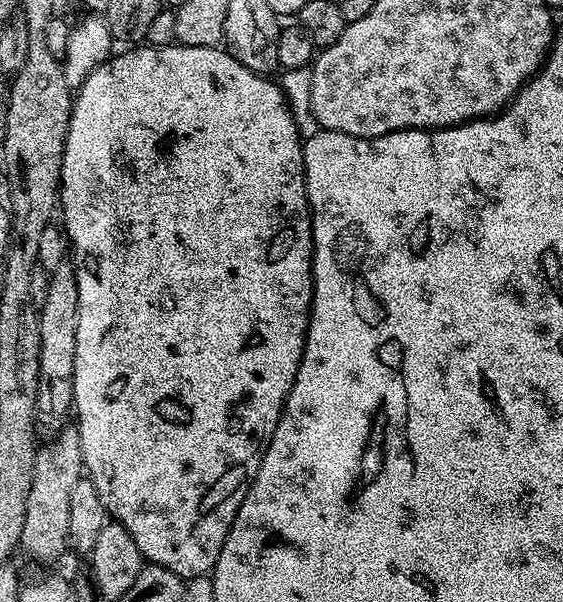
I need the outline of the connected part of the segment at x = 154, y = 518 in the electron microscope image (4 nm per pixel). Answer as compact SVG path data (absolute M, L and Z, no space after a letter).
M142 44L142 45L139 45L139 46L138 46L138 47L137 47L137 48L126 48L126 49L123 49L123 50L126 50L126 51L124 51L124 52L123 52L123 54L118 54L118 53L115 53L115 54L114 54L114 55L113 55L113 56L111 56L111 57L109 57L109 58L107 58L107 59L106 59L106 61L104 61L104 62L101 62L101 63L100 63L100 65L99 65L99 66L98 66L98 67L96 67L96 69L95 69L95 70L94 70L94 71L93 71L93 72L92 72L92 73L90 73L90 75L88 75L88 76L87 76L87 77L86 77L86 78L85 78L85 80L83 80L83 82L82 82L82 84L81 84L81 86L79 86L79 87L77 87L77 90L76 90L76 97L75 97L75 98L74 98L74 99L73 99L73 102L72 102L72 109L71 109L71 111L70 111L70 127L69 127L69 128L68 128L68 132L67 132L67 133L66 133L66 143L65 143L65 144L64 144L64 156L63 156L63 157L62 157L62 184L61 184L61 187L60 187L60 218L61 218L61 214L62 214L62 222L63 222L63 224L64 224L64 225L66 225L66 234L67 234L67 236L68 236L68 237L70 237L70 242L71 242L71 244L72 244L72 245L74 245L74 258L73 258L73 257L72 257L72 265L73 265L73 267L74 267L74 275L75 275L75 276L76 276L76 284L77 284L77 285L78 285L78 291L79 291L79 292L80 292L80 304L79 304L79 305L78 305L78 319L77 319L77 320L76 320L76 360L75 360L75 361L74 361L74 405L73 405L73 409L74 409L74 410L75 410L75 411L76 411L76 418L77 418L77 414L78 414L78 419L76 419L76 425L77 425L77 427L78 427L78 435L79 435L79 436L80 436L80 448L81 448L81 449L82 449L82 465L83 465L83 467L84 467L84 470L85 470L85 473L86 473L86 474L87 474L87 475L88 475L88 477L89 477L89 479L90 479L90 481L92 481L92 482L94 482L94 483L95 483L95 484L96 484L96 492L100 492L100 500L101 500L101 501L102 501L102 503L103 503L103 504L104 504L104 508L105 508L105 509L106 509L106 513L107 513L107 515L109 515L109 517L110 517L110 518L111 518L111 519L113 519L113 521L115 521L115 522L118 522L118 523L120 523L120 525L122 525L122 526L123 526L123 527L124 527L124 528L128 528L128 536L132 536L132 540L136 540L136 548L140 548L140 552L141 552L141 553L142 553L142 556L143 556L143 559L145 559L145 561L146 561L146 562L147 562L147 563L150 563L150 564L153 564L153 565L156 565L156 566L163 566L163 567L164 567L164 568L168 568L168 569L169 569L169 570L171 570L171 572L172 572L172 573L174 573L174 574L175 574L175 576L176 576L176 577L178 577L178 578L181 578L181 579L183 579L183 580L189 580L189 579L192 579L192 578L201 578L201 577L203 577L203 576L206 576L206 575L209 575L209 574L210 574L210 573L211 573L211 571L213 571L213 569L214 569L214 565L215 565L215 564L216 564L216 560L217 560L217 559L218 559L218 557L219 557L219 556L220 556L220 548L224 548L224 540L225 540L225 539L226 539L226 537L227 537L227 536L228 536L228 532L229 532L229 531L230 531L230 529L231 529L231 528L232 528L232 520L233 520L233 519L234 519L234 517L235 517L235 516L236 516L236 512L237 512L237 511L238 511L238 509L239 509L239 508L240 508L240 504L241 504L241 503L242 503L242 501L243 501L243 500L244 500L244 496L245 496L245 495L246 495L246 493L247 493L247 492L248 492L248 488L249 488L249 487L250 487L250 485L251 485L251 484L252 484L252 480L253 480L253 479L254 479L254 477L255 477L255 476L256 476L256 472L257 472L257 471L258 471L258 464L259 464L259 458L260 458L260 455L261 455L261 453L262 453L262 451L263 451L263 449L264 449L264 447L265 447L265 445L266 445L266 443L267 443L267 442L269 442L269 441L270 441L270 437L271 437L271 436L272 436L272 432L273 432L273 431L274 431L274 429L275 429L275 428L276 428L276 424L277 424L277 423L278 423L278 421L279 421L279 420L280 420L280 416L281 416L281 415L282 415L282 409L283 409L283 408L284 408L284 404L285 404L285 403L286 403L286 397L287 397L287 396L288 396L288 392L289 392L289 391L290 391L290 389L291 389L291 388L292 388L292 384L293 384L293 383L294 383L294 381L295 381L295 380L296 380L296 372L297 372L297 371L298 371L298 369L299 369L299 368L300 368L300 360L301 360L301 359L302 359L302 353L303 353L303 352L304 352L304 344L305 344L305 343L306 343L306 329L307 329L307 328L308 328L308 324L309 324L309 323L310 323L310 305L311 305L311 304L312 304L312 300L313 300L313 299L314 299L314 237L313 237L313 236L312 236L312 224L311 224L311 223L310 223L310 205L309 205L309 204L308 204L308 196L307 196L307 195L306 195L306 173L305 173L305 172L304 172L304 156L303 156L303 155L302 155L302 147L303 147L303 145L304 145L304 139L303 139L303 137L302 137L302 136L301 136L301 135L299 135L299 134L298 134L298 130L297 130L297 126L296 126L296 120L295 120L295 119L294 119L294 118L293 118L293 114L292 114L292 112L291 112L291 111L290 111L290 106L289 106L289 104L288 104L288 103L287 103L287 102L286 102L286 98L285 98L285 94L284 94L284 92L283 92L283 91L282 91L282 87L281 87L281 86L279 86L279 83L278 83L278 82L277 82L277 81L274 81L274 80L271 80L271 79L270 79L270 78L269 78L269 77L267 77L267 75L264 75L264 74L257 74L257 73L256 73L256 72L252 72L252 71L251 71L251 70L249 70L249 69L248 69L248 68L244 68L244 64L240 64L240 60L236 60L236 59L235 59L235 58L234 58L234 57L232 57L232 55L230 55L230 53L229 53L229 52L227 52L227 51L226 51L226 50L225 50L225 49L222 49L222 48L219 48L219 47L218 47L218 46L184 46L184 45L181 45L181 44L175 44L175 45L173 45L173 46L152 46L152 45L149 45L149 44Z

